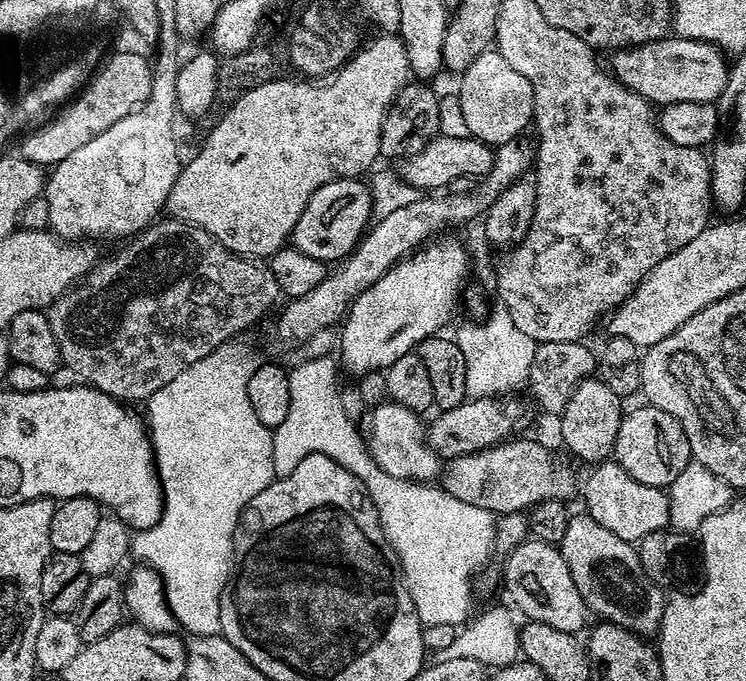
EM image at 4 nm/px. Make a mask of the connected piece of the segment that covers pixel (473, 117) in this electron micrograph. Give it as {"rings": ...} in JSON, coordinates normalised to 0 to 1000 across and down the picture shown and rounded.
{"rings":[[[655,73],[641,79],[635,91],[615,113],[617,131],[614,140],[619,156],[619,169],[625,173],[631,201],[645,206],[655,214],[681,211],[693,204],[702,186],[714,181],[713,128],[673,79]]]}

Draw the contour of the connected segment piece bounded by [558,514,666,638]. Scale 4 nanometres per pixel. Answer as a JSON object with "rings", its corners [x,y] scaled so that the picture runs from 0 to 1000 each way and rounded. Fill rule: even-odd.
{"rings":[[[787,755],[768,756],[748,800],[759,831],[764,831],[764,849],[775,860],[783,887],[795,906],[816,916],[827,916],[865,937],[883,930],[890,900],[891,871],[885,871],[883,856],[867,852],[858,838],[855,814],[843,794],[818,784],[812,772],[802,772]]]}

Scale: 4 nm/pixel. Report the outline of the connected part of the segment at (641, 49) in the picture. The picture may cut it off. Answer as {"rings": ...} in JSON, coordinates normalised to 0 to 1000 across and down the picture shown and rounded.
{"rings":[[[897,50],[889,59],[874,59],[869,65],[857,65],[854,70],[822,75],[819,82],[819,110],[875,156],[903,150],[953,153],[964,148],[976,119],[979,94],[972,78],[948,59]]]}

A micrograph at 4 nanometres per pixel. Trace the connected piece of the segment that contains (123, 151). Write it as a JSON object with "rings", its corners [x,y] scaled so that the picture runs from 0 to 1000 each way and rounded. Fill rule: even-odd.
{"rings":[[[223,26],[223,29],[213,29],[213,50],[209,57],[209,68],[212,68],[212,76],[204,88],[204,115],[202,115],[202,138],[198,141],[198,147],[192,156],[184,160],[181,164],[170,169],[169,173],[160,175],[153,185],[147,185],[146,191],[138,192],[137,197],[129,198],[126,206],[115,210],[113,214],[105,216],[99,220],[92,231],[86,232],[83,238],[71,242],[63,264],[60,266],[59,292],[64,298],[64,326],[66,336],[80,351],[88,355],[99,355],[103,352],[115,352],[119,349],[129,349],[123,347],[150,347],[153,349],[158,347],[166,347],[172,349],[178,345],[184,345],[190,341],[193,335],[198,332],[210,317],[208,317],[213,308],[224,301],[225,288],[228,279],[232,278],[232,270],[237,264],[241,248],[244,245],[244,233],[239,229],[239,214],[236,211],[236,197],[233,194],[233,173],[237,175],[239,160],[236,157],[237,150],[237,109],[244,93],[244,81],[241,82],[241,65],[244,66],[244,56],[237,50],[237,32],[235,26]]]}

